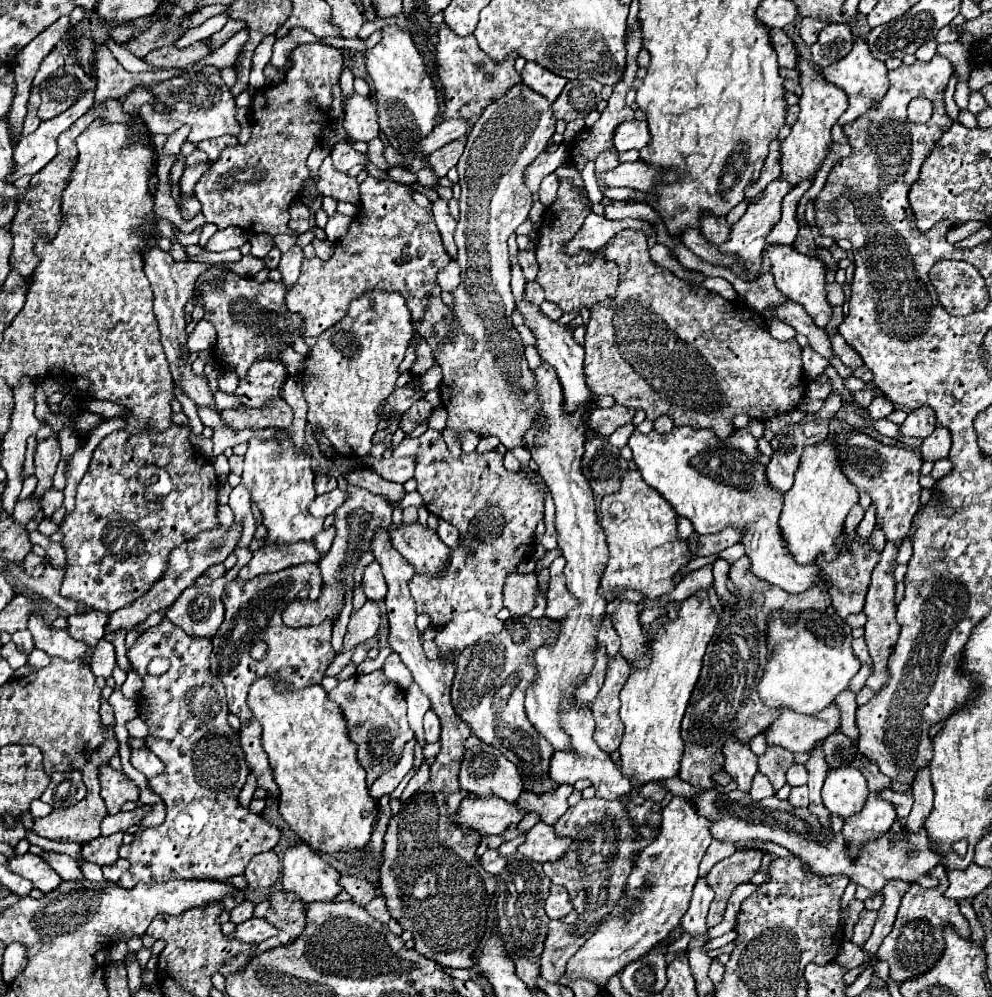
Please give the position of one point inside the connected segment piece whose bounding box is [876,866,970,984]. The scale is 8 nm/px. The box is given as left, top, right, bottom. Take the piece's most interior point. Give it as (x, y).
(916, 942)

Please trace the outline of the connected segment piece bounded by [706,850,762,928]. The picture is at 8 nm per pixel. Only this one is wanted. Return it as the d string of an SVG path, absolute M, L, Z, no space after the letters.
M736 850L732 856L716 862L706 876L708 886L714 890L714 900L708 910L708 926L716 926L726 910L726 902L734 888L758 872L762 860L760 850Z

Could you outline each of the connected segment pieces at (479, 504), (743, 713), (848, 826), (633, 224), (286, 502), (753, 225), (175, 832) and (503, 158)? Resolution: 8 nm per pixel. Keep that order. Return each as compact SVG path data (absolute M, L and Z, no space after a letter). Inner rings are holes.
M426 430L420 438L406 436L398 446L394 446L392 456L394 458L412 456L416 460L416 468L414 468L414 478L418 482L416 492L422 496L428 512L450 522L460 532L460 544L458 548L452 550L446 562L446 568L442 572L414 574L414 578L408 582L410 594L416 602L416 614L428 614L434 628L442 628L456 614L462 614L466 610L480 610L486 616L498 614L504 608L502 588L504 588L506 576L514 574L518 564L530 558L534 552L534 546L536 546L534 530L538 522L544 518L546 490L534 478L532 478L532 486L528 486L530 478L526 474L506 470L502 464L502 456L496 450L486 454L470 452L470 454L462 454L460 458L452 458L442 438L442 432L436 432L436 430Z
M746 556L730 566L730 578L738 588L736 594L740 596L740 602L734 608L724 606L724 614L720 616L714 640L706 650L698 684L682 720L684 756L680 762L680 778L702 788L716 786L712 774L722 770L722 744L730 732L738 732L740 740L752 740L766 724L770 724L770 720L774 720L774 716L778 716L778 710L766 708L758 696L762 664L766 664L768 656L766 616L778 608L786 612L804 612L808 608L824 612L832 602L828 588L822 586L814 586L802 594L788 594L778 586L758 580L752 576L750 560L746 560Z
M868 794L864 808L844 820L842 834L846 842L852 846L848 848L850 854L852 856L858 854L860 844L870 840L872 836L882 836L886 830L890 830L894 820L896 820L894 804L886 802L878 794Z
M588 214L582 228L574 234L572 240L566 242L564 252L568 256L574 256L582 250L594 252L598 248L602 248L602 244L606 244L616 232L624 230L624 228L644 228L648 234L652 234L652 226L644 220L634 220L634 218L624 218L620 222L612 222L606 220L604 216L598 214Z
M252 438L248 442L248 452L244 456L244 472L242 484L248 488L250 496L256 500L262 510L262 524L268 528L268 536L251 541L249 548L252 552L264 542L308 542L322 530L322 518L314 518L308 512L310 502L316 498L314 494L314 470L310 468L310 458L302 448L296 448L292 440L288 446L280 446L278 440L268 438Z
M780 176L780 178L776 178L774 182L770 182L770 184L766 186L766 190L764 190L764 192L766 192L766 196L764 196L760 202L750 204L750 206L748 206L746 214L744 214L744 216L742 216L742 218L732 226L730 240L728 240L726 244L720 244L722 252L736 252L736 254L738 254L734 268L730 268L730 270L734 270L740 278L744 278L744 280L746 280L746 276L748 276L748 274L758 276L758 270L760 270L760 264L762 264L762 250L764 250L764 244L766 244L766 236L772 232L772 228L774 228L774 226L776 226L776 222L780 220L780 206L782 206L782 198L784 198L792 188L794 188L794 186L792 186L788 180L784 180L782 176Z
M166 616L162 618L162 622L160 622L158 626L146 630L142 636L138 636L138 642L134 644L134 648L128 650L128 660L132 662L132 670L136 670L136 672L142 676L142 680L144 680L144 686L142 686L140 696L138 696L138 704L140 704L140 710L142 710L142 712L140 712L140 718L150 726L150 734L148 734L148 738L146 738L146 746L164 762L164 772L162 772L160 776L150 778L150 780L148 780L148 788L150 788L154 794L158 794L158 796L162 798L162 802L166 804L168 814L166 814L166 822L164 822L162 826L147 828L141 831L141 833L136 833L134 835L134 842L121 846L118 856L126 858L126 860L130 862L128 872L126 872L126 874L120 878L120 882L118 882L118 884L122 884L122 888L134 888L134 884L138 884L138 882L150 884L150 882L168 882L168 880L228 880L228 878L232 878L232 876L242 874L244 868L246 868L246 864L248 864L248 860L250 860L252 856L256 856L256 854L260 854L260 852L272 850L272 848L278 844L278 840L280 840L280 830L278 830L274 824L270 824L262 814L254 814L254 812L250 812L248 808L240 806L240 802L238 802L238 794L240 794L240 790L242 790L244 784L246 784L246 776L250 774L250 768L248 768L248 764L246 764L246 760L244 760L244 752L242 752L242 748L240 748L240 736L238 736L238 732L234 732L234 730L230 728L230 724L228 724L228 720L226 720L226 716L228 716L226 692L224 692L224 684L218 682L218 678L210 672L210 662L208 662L210 652L212 652L212 640L210 640L210 638L196 638L196 636L186 634L182 628L178 628L176 624L172 624ZM156 656L162 656L162 658L168 658L168 660L170 660L170 670L168 670L166 674L162 674L162 676L150 676L150 674L148 674L148 664L150 664L150 660L156 658Z
M518 84L510 88L510 92L502 98L490 104L482 116L476 120L468 134L468 142L464 148L464 154L458 162L458 174L460 174L460 220L454 232L456 248L458 248L458 266L462 270L462 282L452 292L454 306L452 314L446 316L446 322L454 326L454 330L448 334L446 342L438 346L432 354L436 364L442 368L442 384L440 384L440 398L442 406L448 412L446 426L454 430L456 440L460 444L460 434L464 430L472 430L480 438L484 436L498 436L498 440L506 448L524 446L524 434L532 424L536 428L544 426L544 416L540 412L540 400L534 392L536 380L534 374L528 368L526 356L524 356L524 344L520 340L520 334L514 330L512 324L512 312L514 312L514 296L510 292L510 264L508 264L508 236L528 218L528 212L532 208L532 192L524 184L524 170L528 164L536 160L540 152L546 150L548 140L552 138L556 128L556 118L552 114L550 102L544 96L538 96L534 90L526 88L524 84Z

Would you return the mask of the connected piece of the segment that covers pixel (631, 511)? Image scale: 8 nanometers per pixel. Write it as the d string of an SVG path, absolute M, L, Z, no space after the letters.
M628 470L618 492L602 498L598 516L610 550L600 582L604 592L616 586L626 586L630 590L644 592L644 598L648 600L656 600L682 580L678 570L692 556L686 542L678 538L674 508L670 508L670 504L666 504L666 500L662 500L662 496L658 496L658 492L654 492L654 488L642 480L638 470Z

